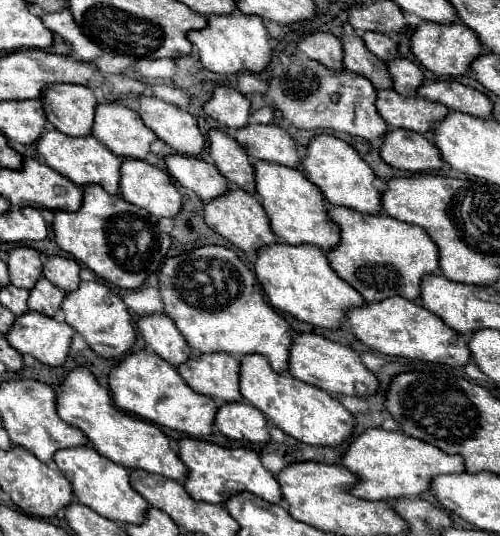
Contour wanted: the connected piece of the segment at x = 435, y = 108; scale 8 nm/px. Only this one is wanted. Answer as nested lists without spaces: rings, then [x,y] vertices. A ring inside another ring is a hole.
[[[393,89],[377,91],[377,111],[391,127],[427,133],[447,115],[447,107],[423,97],[403,97]]]

